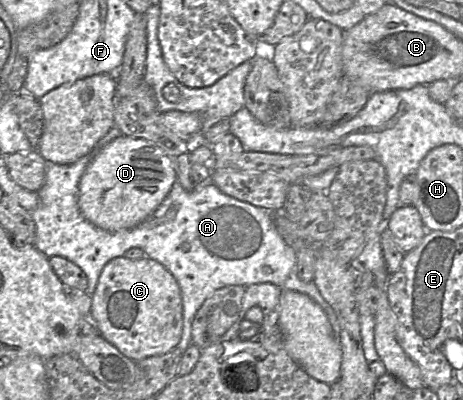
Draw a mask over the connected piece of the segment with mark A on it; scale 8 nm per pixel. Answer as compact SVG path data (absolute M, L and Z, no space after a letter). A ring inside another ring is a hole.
M112 127L89 154L74 163L61 165L46 161L45 183L37 192L39 204L30 212L36 225L34 246L48 258L62 256L79 266L87 276L88 287L85 292L89 295L96 290L99 276L110 260L124 256L130 248L142 249L146 257L160 262L167 268L180 286L183 302L183 332L176 349L184 354L192 344L192 324L195 315L208 297L216 290L229 285L248 287L252 284L268 282L282 287L296 266L296 250L278 233L273 222L275 211L240 201L223 193L214 184L196 185L192 191L186 191L177 180L159 207L136 227L109 232L95 226L85 219L79 209L79 181L100 150L121 135L124 134L117 127Z

